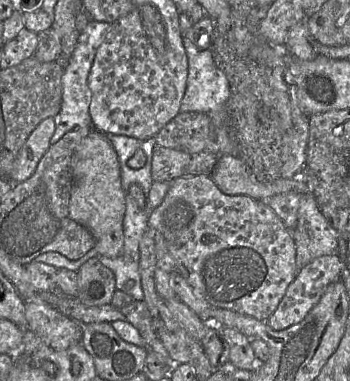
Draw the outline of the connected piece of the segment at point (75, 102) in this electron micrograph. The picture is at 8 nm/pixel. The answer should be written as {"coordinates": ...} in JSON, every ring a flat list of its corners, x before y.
{"coordinates":[[90,20,84,31,79,35,75,49,65,66,62,77,62,103,59,113,54,116,55,132,50,140,53,145,59,141,67,132,80,128,93,128,89,113,92,93,88,85,89,74,98,48,105,39,112,23]]}

